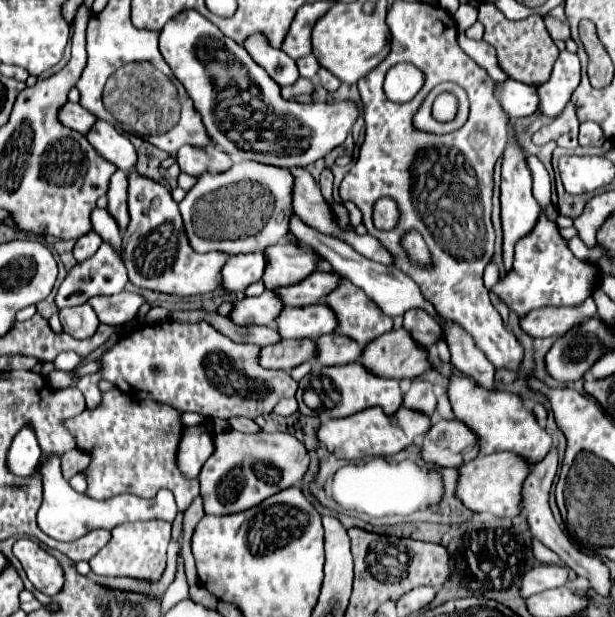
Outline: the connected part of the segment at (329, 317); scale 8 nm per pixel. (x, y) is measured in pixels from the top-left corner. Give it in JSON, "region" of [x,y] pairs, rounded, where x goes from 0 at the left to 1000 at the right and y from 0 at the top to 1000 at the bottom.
{"region":[[[507,493],[491,499],[468,499],[449,519],[449,532],[462,548],[520,548],[550,532],[543,502],[530,493]]]}

